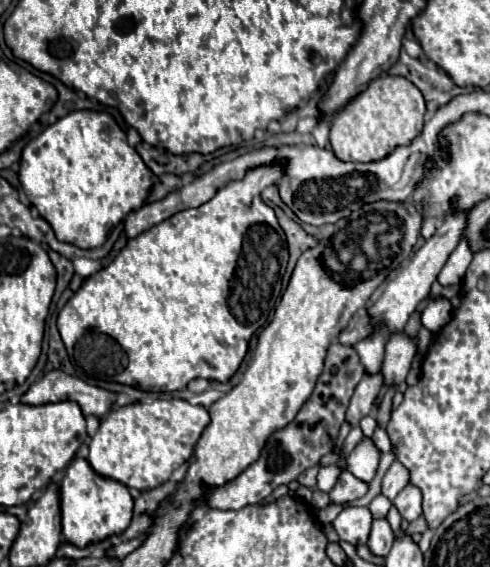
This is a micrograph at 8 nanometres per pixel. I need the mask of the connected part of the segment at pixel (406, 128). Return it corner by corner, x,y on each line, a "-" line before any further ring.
381,74
365,92
349,102
331,124
331,148
345,162
381,160
393,148
411,144
423,130
425,100
421,90
403,76

